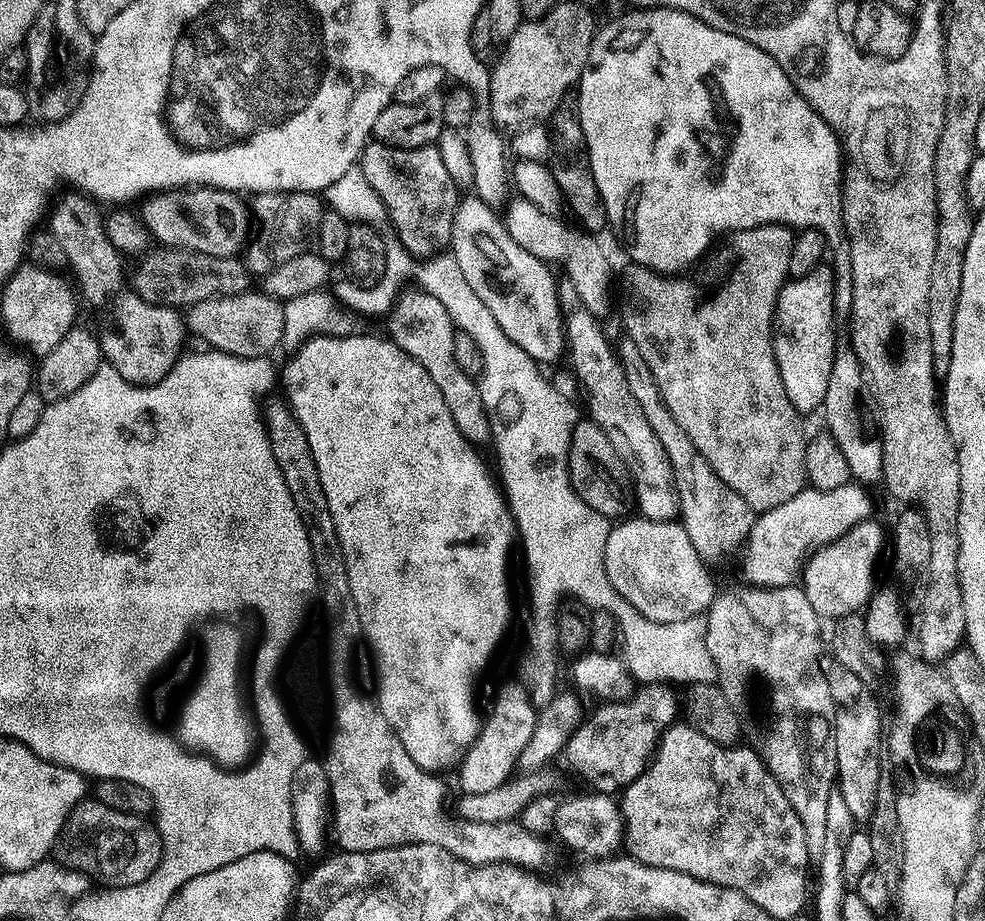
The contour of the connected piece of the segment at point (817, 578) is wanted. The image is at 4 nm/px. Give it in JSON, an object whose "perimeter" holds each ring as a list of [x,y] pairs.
{"perimeter":[[[869,518],[842,534],[842,538],[822,546],[809,558],[802,573],[802,587],[821,618],[845,616],[867,608],[868,600],[877,587],[876,563],[883,548],[885,551],[885,525],[883,528],[876,518]]]}

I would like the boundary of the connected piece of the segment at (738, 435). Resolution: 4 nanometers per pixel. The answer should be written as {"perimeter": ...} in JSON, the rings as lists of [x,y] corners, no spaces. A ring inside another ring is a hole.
{"perimeter":[[[763,224],[757,228],[747,228],[744,232],[735,233],[732,244],[732,249],[728,252],[728,260],[720,260],[716,264],[716,269],[713,270],[712,276],[716,280],[720,280],[711,288],[708,284],[699,284],[696,280],[687,280],[687,275],[684,274],[665,274],[662,272],[655,272],[654,270],[642,266],[641,264],[629,263],[628,269],[624,273],[619,273],[618,282],[620,278],[620,316],[624,319],[624,333],[627,339],[634,342],[634,346],[638,346],[638,354],[642,354],[642,359],[645,360],[646,366],[650,366],[650,374],[654,374],[654,382],[658,382],[658,390],[662,394],[662,402],[666,402],[666,410],[670,410],[670,414],[674,414],[674,422],[678,422],[678,426],[682,426],[682,430],[686,430],[690,442],[694,442],[694,446],[698,446],[698,454],[702,454],[702,458],[706,458],[710,462],[710,466],[714,470],[714,474],[718,474],[718,478],[722,478],[722,482],[726,482],[726,486],[730,486],[730,490],[734,490],[734,494],[738,494],[748,505],[752,507],[753,513],[759,514],[766,510],[774,510],[774,506],[782,506],[782,502],[790,502],[790,498],[794,498],[794,494],[801,492],[806,486],[806,446],[808,445],[806,439],[806,431],[800,425],[802,420],[801,413],[796,411],[794,402],[790,402],[790,398],[786,398],[786,386],[782,386],[782,374],[778,374],[778,362],[774,358],[774,346],[772,345],[772,333],[774,331],[774,313],[776,310],[776,299],[782,290],[782,286],[789,279],[788,271],[790,270],[790,250],[794,246],[797,233],[789,228],[787,224]]]}

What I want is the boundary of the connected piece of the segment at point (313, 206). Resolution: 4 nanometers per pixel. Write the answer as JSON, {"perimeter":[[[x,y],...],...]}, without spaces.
{"perimeter":[[[262,192],[253,200],[256,201],[251,201],[250,208],[255,219],[260,219],[260,229],[255,229],[247,245],[246,263],[253,277],[263,278],[270,270],[282,266],[286,258],[315,245],[316,231],[326,208],[314,192]]]}

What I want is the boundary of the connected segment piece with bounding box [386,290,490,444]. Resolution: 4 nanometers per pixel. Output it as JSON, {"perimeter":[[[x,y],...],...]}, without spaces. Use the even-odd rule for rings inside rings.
{"perimeter":[[[423,290],[417,292],[401,291],[397,295],[391,312],[386,317],[387,335],[410,358],[414,358],[426,370],[434,384],[438,386],[446,401],[447,409],[454,418],[455,425],[464,437],[475,444],[482,444],[489,439],[490,429],[479,383],[470,375],[463,373],[454,358],[454,334],[458,330],[452,325],[450,314],[446,314],[446,306],[434,298],[434,294]]]}

